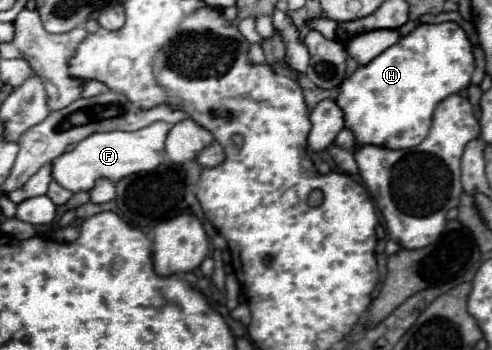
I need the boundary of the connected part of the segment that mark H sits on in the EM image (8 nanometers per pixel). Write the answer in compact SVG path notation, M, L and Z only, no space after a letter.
M440 22L440 24L418 24L408 36L404 36L398 44L386 48L374 60L348 76L340 88L336 104L344 112L344 126L352 130L356 138L356 148L364 144L374 144L390 150L406 150L418 146L432 124L432 112L450 94L458 94L462 88L470 86L470 78L474 72L474 54L472 44L456 22Z

